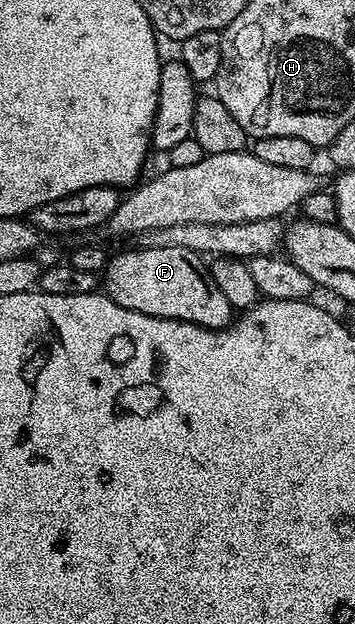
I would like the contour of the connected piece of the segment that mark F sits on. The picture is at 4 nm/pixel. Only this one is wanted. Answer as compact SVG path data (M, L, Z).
M135 246L129 247L129 252L120 252L117 256L113 255L102 273L102 286L106 294L112 300L118 302L118 306L126 306L126 310L134 310L142 314L150 314L158 318L170 318L171 320L181 320L182 322L190 322L197 324L203 328L226 328L234 319L234 309L230 302L226 300L226 295L218 290L218 285L213 280L209 279L209 265L206 263L205 257L195 254L189 254L182 246L158 246L157 248L138 248Z

